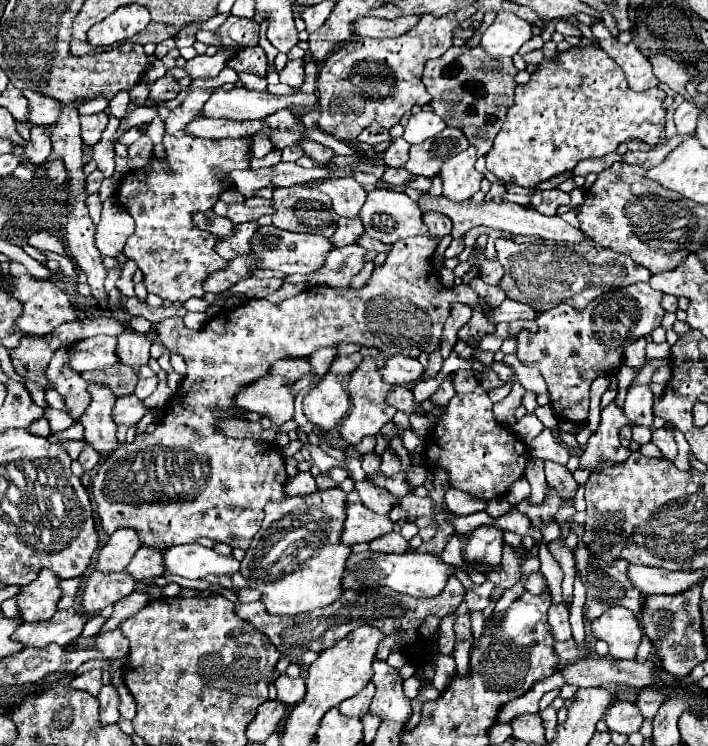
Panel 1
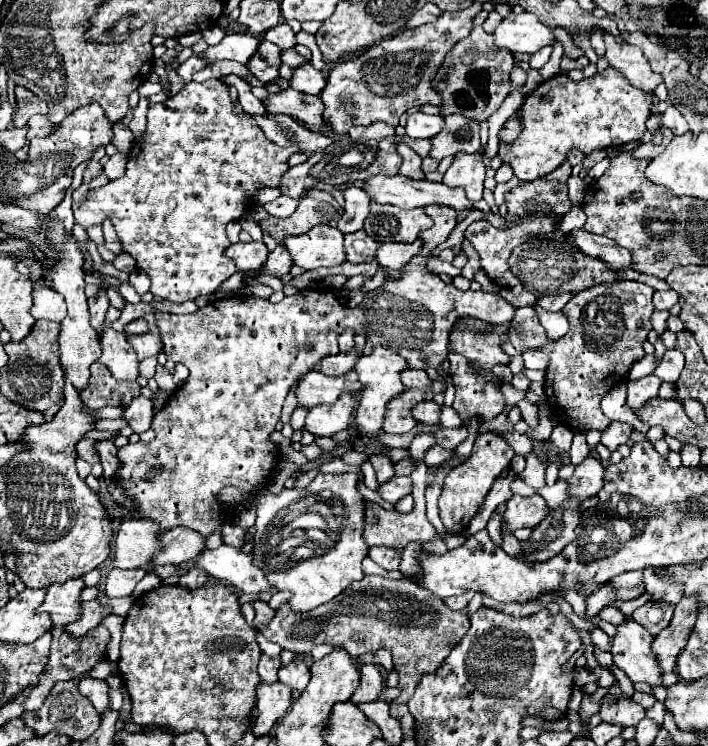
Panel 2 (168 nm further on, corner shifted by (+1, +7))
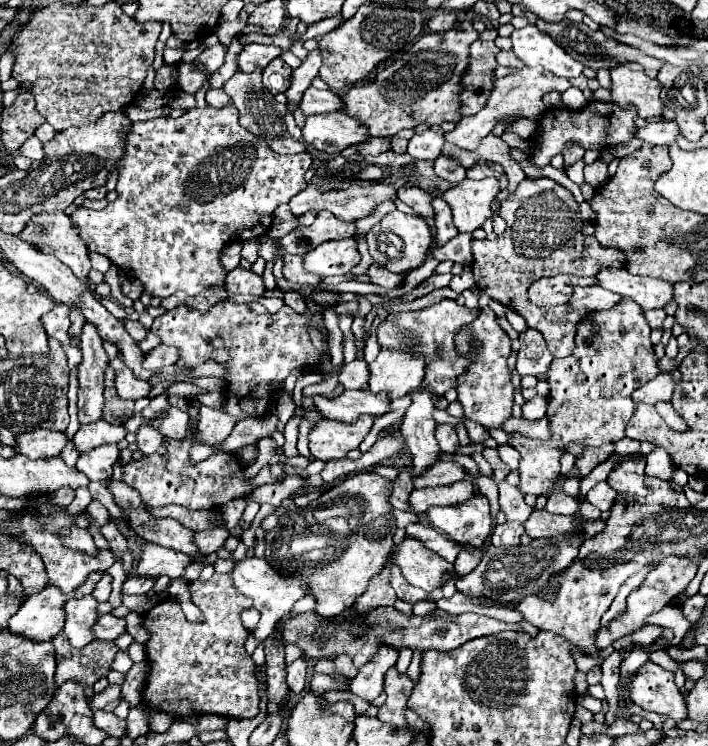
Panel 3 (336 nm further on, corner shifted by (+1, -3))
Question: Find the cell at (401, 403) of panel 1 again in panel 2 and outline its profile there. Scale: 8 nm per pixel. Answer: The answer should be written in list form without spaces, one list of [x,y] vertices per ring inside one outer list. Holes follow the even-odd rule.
[[[422,401],[422,405],[416,405],[412,409],[412,415],[416,421],[420,423],[428,423],[428,425],[440,425],[440,411],[442,407],[436,405],[434,401]]]

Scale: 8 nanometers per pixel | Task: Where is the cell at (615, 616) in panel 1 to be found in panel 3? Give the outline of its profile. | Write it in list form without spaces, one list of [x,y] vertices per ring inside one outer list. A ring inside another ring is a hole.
[[[646,661],[628,681],[630,699],[646,711],[654,711],[674,721],[686,719],[686,703],[682,691],[674,685],[674,673]]]

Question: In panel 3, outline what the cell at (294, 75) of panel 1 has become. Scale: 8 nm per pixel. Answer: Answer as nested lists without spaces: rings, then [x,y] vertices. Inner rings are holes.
[[[308,87],[304,91],[304,95],[302,95],[300,107],[302,107],[304,115],[326,113],[326,111],[340,111],[342,109],[342,99],[330,89],[320,91],[316,87]]]

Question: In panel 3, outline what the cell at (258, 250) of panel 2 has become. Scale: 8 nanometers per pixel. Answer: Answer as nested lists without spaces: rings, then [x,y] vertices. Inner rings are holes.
[[[236,267],[226,277],[226,291],[228,293],[244,293],[244,295],[262,295],[264,281],[260,275],[252,273],[252,269]]]

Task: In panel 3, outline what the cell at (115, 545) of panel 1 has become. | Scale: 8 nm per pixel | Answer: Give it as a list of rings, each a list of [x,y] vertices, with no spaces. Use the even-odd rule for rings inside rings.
[[[144,541],[140,559],[136,563],[136,573],[144,575],[144,577],[152,577],[152,579],[156,579],[160,575],[168,575],[172,579],[178,579],[178,577],[182,577],[184,567],[188,567],[188,565],[190,563],[186,563],[184,553]]]

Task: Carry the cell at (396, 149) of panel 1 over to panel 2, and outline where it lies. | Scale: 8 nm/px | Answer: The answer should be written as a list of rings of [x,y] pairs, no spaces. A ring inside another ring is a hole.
[[[398,145],[398,153],[402,157],[402,165],[400,165],[400,175],[410,177],[410,179],[424,179],[424,171],[422,171],[422,157],[410,149],[408,145]]]

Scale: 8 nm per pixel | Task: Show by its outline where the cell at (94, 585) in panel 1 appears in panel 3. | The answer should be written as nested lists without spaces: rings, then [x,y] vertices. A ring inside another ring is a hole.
[[[130,575],[122,585],[122,595],[142,595],[154,587],[154,579],[142,579],[140,575]]]

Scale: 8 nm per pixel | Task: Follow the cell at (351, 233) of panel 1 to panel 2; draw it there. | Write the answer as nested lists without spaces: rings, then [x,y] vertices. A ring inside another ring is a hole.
[[[356,231],[344,237],[344,247],[346,247],[346,259],[350,263],[368,263],[376,259],[378,243],[364,231]]]

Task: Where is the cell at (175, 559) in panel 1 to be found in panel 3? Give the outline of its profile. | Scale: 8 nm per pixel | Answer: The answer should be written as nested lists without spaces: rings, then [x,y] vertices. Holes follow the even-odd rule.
[[[244,557],[240,561],[232,559],[234,561],[234,569],[230,571],[230,577],[234,581],[234,589],[246,597],[250,597],[254,601],[254,607],[262,613],[264,619],[258,621],[256,629],[252,631],[254,637],[258,641],[264,641],[268,635],[272,635],[274,631],[274,625],[276,621],[280,621],[290,609],[292,605],[306,595],[306,583],[302,583],[300,579],[294,579],[294,577],[280,577],[270,565],[266,559],[258,559],[258,557]]]

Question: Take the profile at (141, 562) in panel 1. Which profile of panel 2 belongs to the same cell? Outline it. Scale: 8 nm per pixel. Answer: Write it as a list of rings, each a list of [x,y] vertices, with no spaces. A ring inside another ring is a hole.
[[[174,527],[166,531],[160,537],[164,549],[156,553],[154,561],[150,563],[152,567],[156,565],[180,565],[184,561],[190,561],[204,549],[204,537],[188,527]]]

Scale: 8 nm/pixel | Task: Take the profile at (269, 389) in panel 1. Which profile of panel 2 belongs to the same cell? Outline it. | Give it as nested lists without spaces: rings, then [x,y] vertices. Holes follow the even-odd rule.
[[[310,371],[298,381],[298,405],[302,407],[330,405],[338,401],[342,393],[358,393],[360,389],[362,385],[356,379],[328,377],[318,371]]]

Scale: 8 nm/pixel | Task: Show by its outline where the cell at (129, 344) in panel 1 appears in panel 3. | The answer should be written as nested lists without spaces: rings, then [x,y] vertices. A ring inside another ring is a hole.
[[[160,343],[158,347],[154,347],[152,351],[148,351],[148,353],[144,355],[142,367],[144,367],[144,369],[158,371],[158,369],[162,369],[162,367],[174,365],[174,359],[178,359],[178,349]]]

